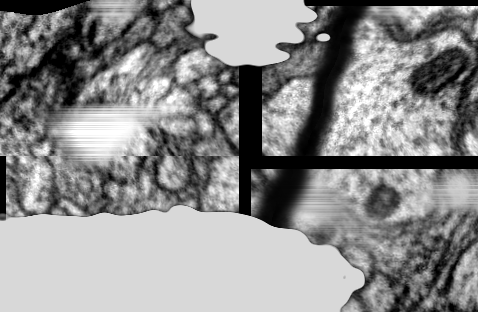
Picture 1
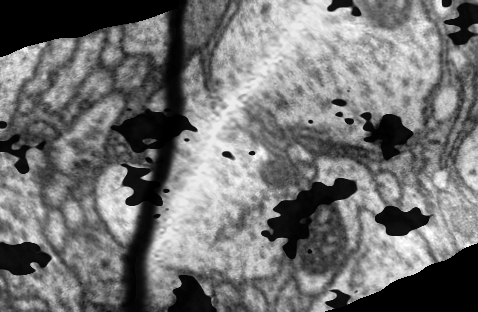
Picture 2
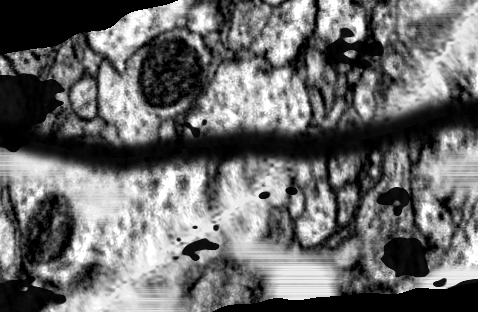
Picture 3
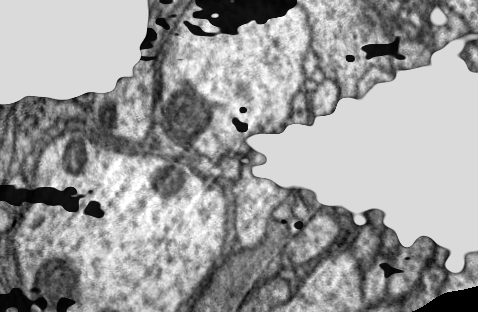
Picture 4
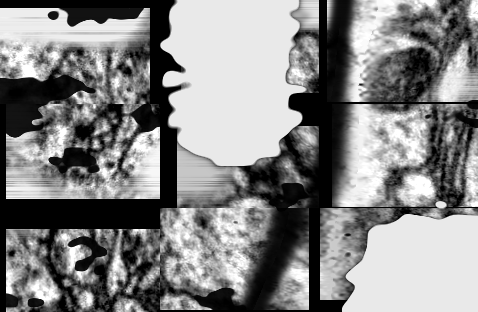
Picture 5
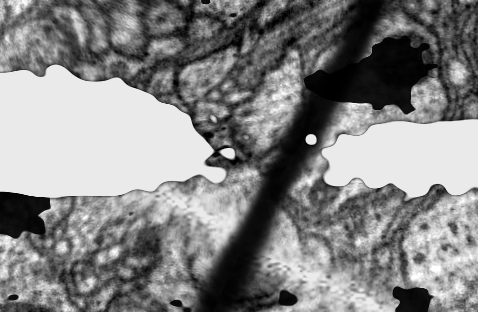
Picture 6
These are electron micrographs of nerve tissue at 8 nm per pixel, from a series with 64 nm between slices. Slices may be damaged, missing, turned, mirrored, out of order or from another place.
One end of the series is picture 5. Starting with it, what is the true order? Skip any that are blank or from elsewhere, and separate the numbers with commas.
5, 3, 6, 2, 1, 4

